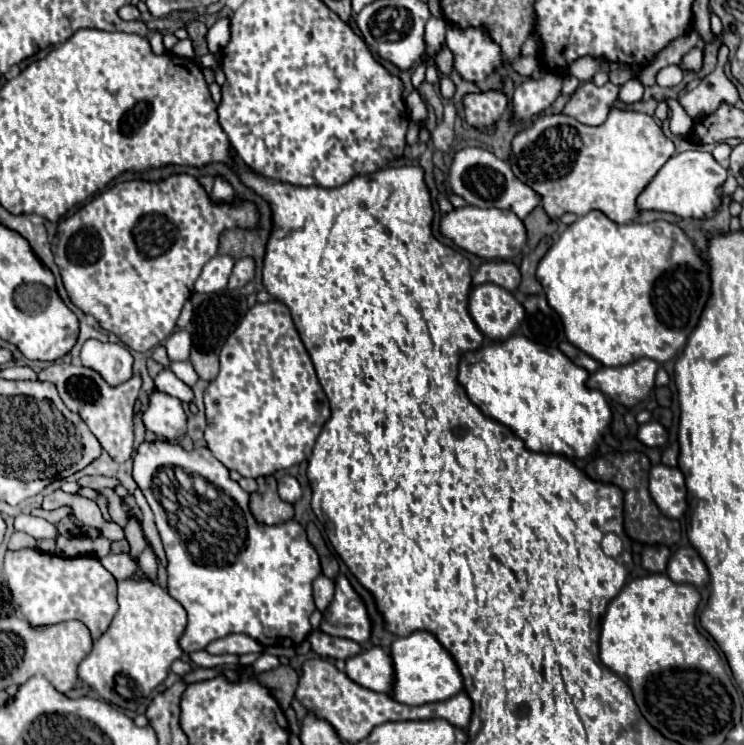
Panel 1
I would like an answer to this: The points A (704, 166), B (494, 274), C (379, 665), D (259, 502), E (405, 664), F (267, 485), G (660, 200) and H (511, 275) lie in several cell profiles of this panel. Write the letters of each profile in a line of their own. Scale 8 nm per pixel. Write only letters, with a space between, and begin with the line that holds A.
A G
B H
C
D F
E

